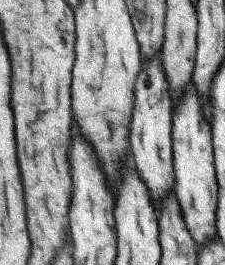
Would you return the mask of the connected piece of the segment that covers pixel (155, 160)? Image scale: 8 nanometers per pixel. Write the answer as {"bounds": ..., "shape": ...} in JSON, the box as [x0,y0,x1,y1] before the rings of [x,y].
{"bounds":[130,56,173,201],"shape":[[[153,56],[154,61],[142,65],[142,71],[138,73],[138,79],[134,83],[134,109],[132,109],[132,121],[130,121],[130,151],[132,151],[132,163],[136,173],[140,175],[140,181],[144,183],[150,199],[162,201],[164,195],[172,187],[173,165],[171,143],[171,101],[168,101],[168,84],[161,68],[158,56]]]}

